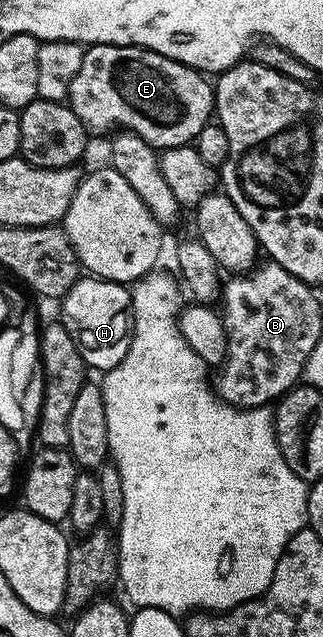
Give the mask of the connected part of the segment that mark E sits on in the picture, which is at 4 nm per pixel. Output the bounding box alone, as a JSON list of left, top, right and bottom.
[68,45,215,149]

